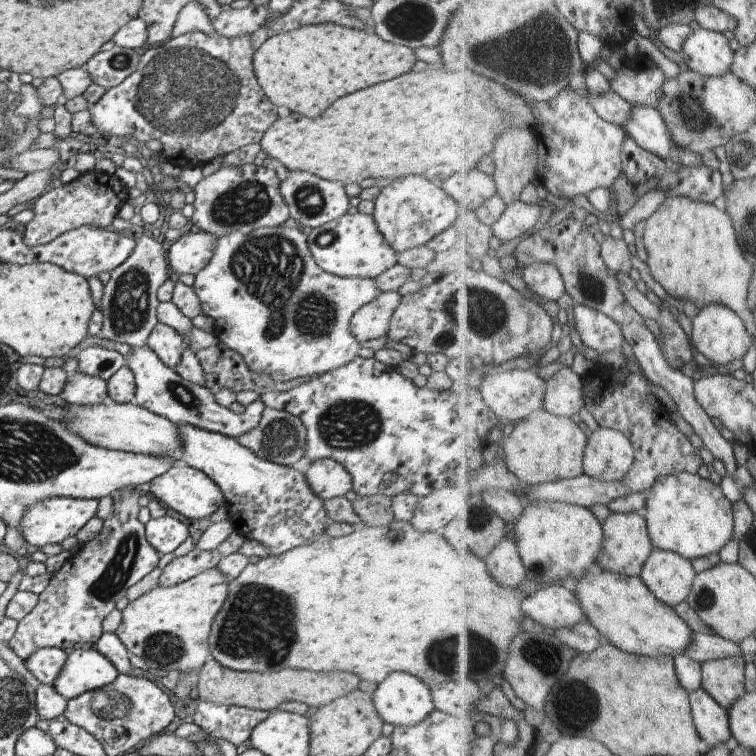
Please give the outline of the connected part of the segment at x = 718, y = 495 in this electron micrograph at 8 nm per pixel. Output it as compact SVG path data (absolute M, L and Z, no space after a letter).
M697 473L670 475L659 481L650 494L644 513L650 522L657 549L675 551L688 559L706 558L736 537L736 504L728 500L720 484Z

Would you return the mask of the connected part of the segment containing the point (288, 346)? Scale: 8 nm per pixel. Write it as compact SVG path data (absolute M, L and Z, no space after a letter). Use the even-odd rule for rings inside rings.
M294 226L257 229L249 234L233 231L231 234L216 236L214 254L212 254L208 265L199 274L196 274L196 282L193 286L193 290L201 301L202 313L214 320L214 334L216 336L224 334L224 336L228 336L228 338L230 338L230 336L236 336L240 342L236 344L236 340L228 340L228 342L230 342L228 346L236 348L236 353L242 352L241 358L249 370L256 372L256 374L266 374L266 376L270 378L270 380L273 380L279 387L297 383L300 380L305 380L307 377L322 375L355 360L359 356L359 351L362 347L361 343L352 336L352 330L350 330L352 316L354 316L360 308L364 308L366 304L370 304L370 302L374 301L374 298L378 298L378 294L382 294L382 290L380 290L378 284L376 284L376 277L340 277L321 270L313 260L312 254L310 254L306 234L302 232L301 227L294 228Z

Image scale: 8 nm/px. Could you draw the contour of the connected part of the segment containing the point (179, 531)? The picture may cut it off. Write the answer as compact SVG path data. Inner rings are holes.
M171 516L151 519L145 525L148 543L161 555L172 553L186 538L189 538L188 528L182 522Z

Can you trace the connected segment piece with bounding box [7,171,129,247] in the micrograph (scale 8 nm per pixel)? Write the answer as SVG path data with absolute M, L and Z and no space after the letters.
M89 171L81 174L70 184L60 186L43 193L32 206L18 204L12 206L8 217L30 208L34 211L34 219L24 226L24 244L28 247L43 246L53 242L62 234L80 226L98 226L109 228L117 218L121 207L129 199L129 188L116 175L104 172Z

